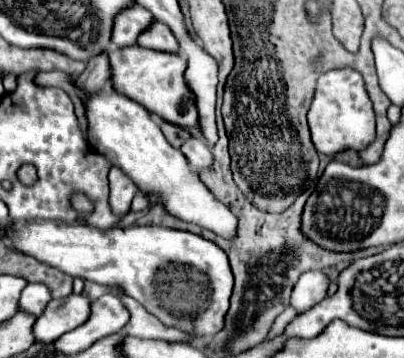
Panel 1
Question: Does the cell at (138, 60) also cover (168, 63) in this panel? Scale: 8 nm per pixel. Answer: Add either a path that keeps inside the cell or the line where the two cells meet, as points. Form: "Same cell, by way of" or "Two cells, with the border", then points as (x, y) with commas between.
Same cell, by way of (156, 69)

